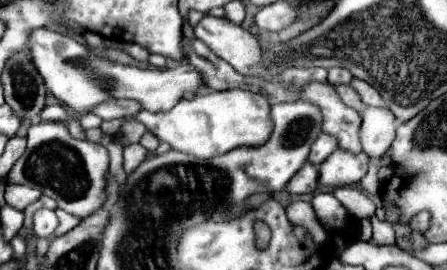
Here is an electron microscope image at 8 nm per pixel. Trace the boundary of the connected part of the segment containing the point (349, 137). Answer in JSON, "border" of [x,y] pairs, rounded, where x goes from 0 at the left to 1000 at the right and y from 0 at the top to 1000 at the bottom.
{"border":[[[694,304],[671,341],[671,363],[698,370],[698,385],[716,393],[716,407],[725,415],[725,489],[752,504],[761,548],[783,563],[810,556],[805,541],[810,437],[792,400],[774,393],[761,370],[761,356],[752,356],[752,333],[743,326],[743,311]]]}

